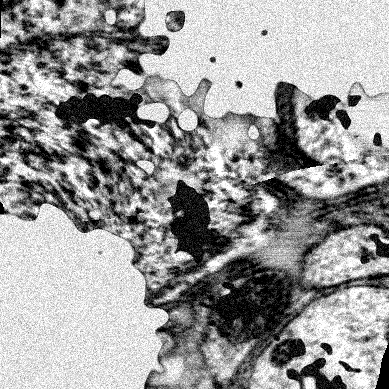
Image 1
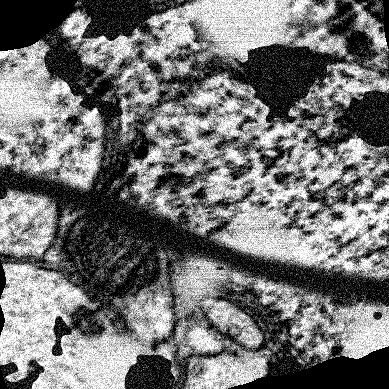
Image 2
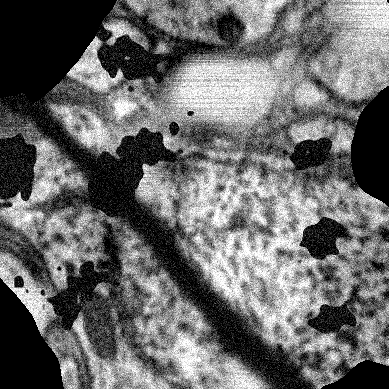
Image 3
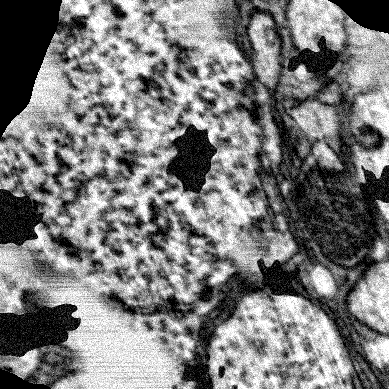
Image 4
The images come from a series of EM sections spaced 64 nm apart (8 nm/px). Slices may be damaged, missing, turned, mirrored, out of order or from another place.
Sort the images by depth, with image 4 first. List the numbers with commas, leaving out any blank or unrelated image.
4, 3, 2, 1

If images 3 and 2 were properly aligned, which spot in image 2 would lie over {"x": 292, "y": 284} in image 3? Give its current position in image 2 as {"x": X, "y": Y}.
{"x": 305, "y": 255}

